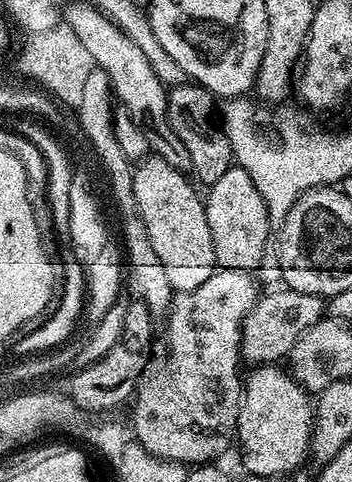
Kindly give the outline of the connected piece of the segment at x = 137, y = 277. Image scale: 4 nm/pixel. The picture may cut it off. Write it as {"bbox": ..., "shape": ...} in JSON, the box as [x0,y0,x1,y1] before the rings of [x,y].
{"bbox":[79,67,173,319],"shape":[[[95,67],[87,80],[87,93],[83,93],[83,109],[79,113],[83,116],[83,126],[87,125],[87,133],[91,133],[91,141],[95,141],[96,148],[106,158],[107,165],[113,166],[113,175],[116,176],[116,189],[118,190],[119,200],[123,201],[123,212],[127,214],[127,219],[121,224],[121,237],[125,242],[125,257],[127,253],[127,261],[131,264],[131,281],[135,285],[139,285],[138,296],[147,304],[151,316],[156,319],[166,318],[168,311],[171,310],[171,298],[173,290],[169,283],[169,278],[165,276],[165,267],[161,263],[161,259],[157,259],[157,251],[153,251],[153,243],[149,243],[149,235],[145,231],[145,223],[139,217],[139,208],[135,202],[133,195],[133,162],[127,158],[125,151],[121,151],[121,143],[117,143],[117,135],[115,134],[115,114],[116,110],[111,109],[111,101],[113,105],[113,86],[110,78],[107,77],[105,71]]]}

